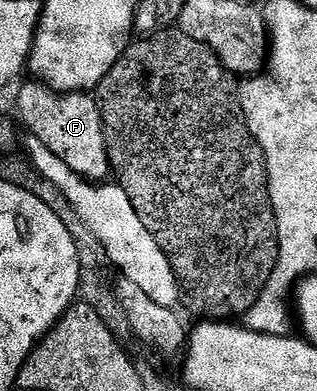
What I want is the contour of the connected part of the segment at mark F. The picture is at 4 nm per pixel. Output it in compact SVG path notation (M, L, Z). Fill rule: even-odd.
M40 82L22 83L16 89L17 112L25 123L25 132L39 138L55 158L61 158L85 180L105 182L110 179L109 155L103 134L99 106L92 95L83 92L52 92ZM22 87L22 88L21 88ZM21 88L21 89L20 89Z

